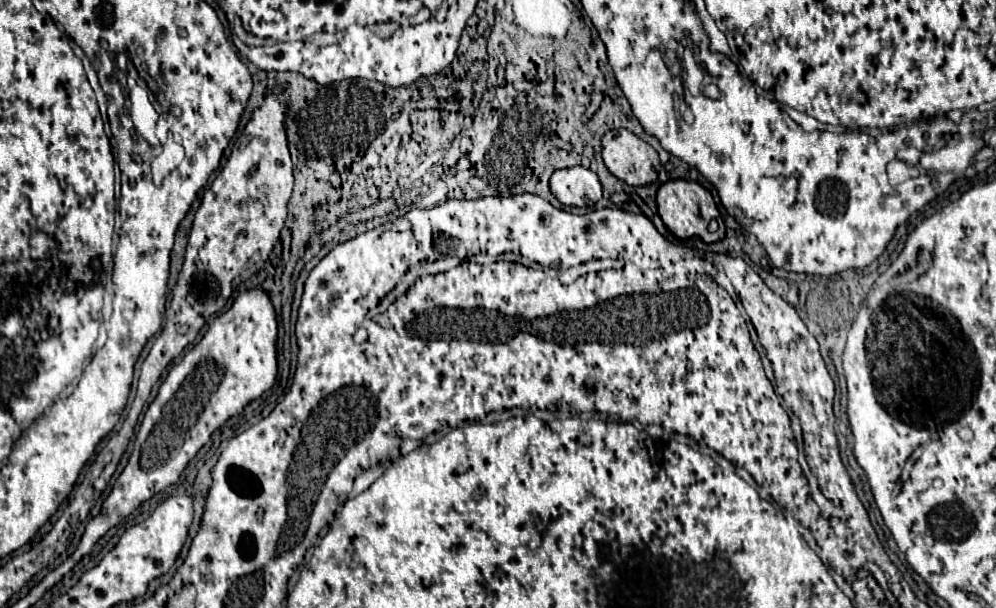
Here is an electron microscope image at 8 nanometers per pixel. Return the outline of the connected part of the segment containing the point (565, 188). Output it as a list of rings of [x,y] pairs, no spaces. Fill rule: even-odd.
[[[585,167],[559,169],[549,179],[555,199],[569,207],[593,207],[601,199],[599,177]]]

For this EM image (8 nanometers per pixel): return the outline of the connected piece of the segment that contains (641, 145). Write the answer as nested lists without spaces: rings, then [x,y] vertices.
[[[627,129],[603,135],[603,161],[617,179],[635,187],[655,183],[661,169],[657,151]]]

